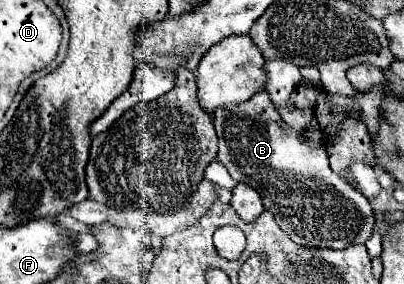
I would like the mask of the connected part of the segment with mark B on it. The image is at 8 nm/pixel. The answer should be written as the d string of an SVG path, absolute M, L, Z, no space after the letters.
M265 91L255 93L249 101L221 107L215 113L215 131L219 137L219 153L217 159L227 167L231 177L237 183L251 185L263 199L265 209L275 215L277 225L299 245L307 247L329 247L329 249L345 249L349 245L363 245L375 225L375 213L369 201L355 189L347 179L337 175L327 161L325 147L311 147L299 131L285 125L279 111L273 107L269 95Z

